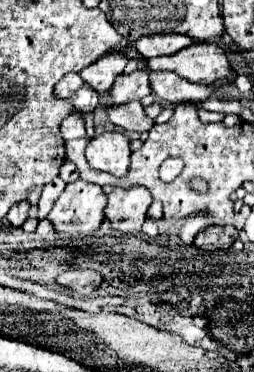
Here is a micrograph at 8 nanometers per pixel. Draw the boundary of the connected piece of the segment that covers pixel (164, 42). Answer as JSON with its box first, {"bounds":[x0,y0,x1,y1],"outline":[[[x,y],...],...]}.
{"bounds":[136,34,194,58],"outline":[[[154,34],[154,36],[144,36],[136,40],[136,50],[144,58],[154,58],[154,56],[166,56],[174,54],[186,46],[192,46],[194,40],[186,34]]]}

